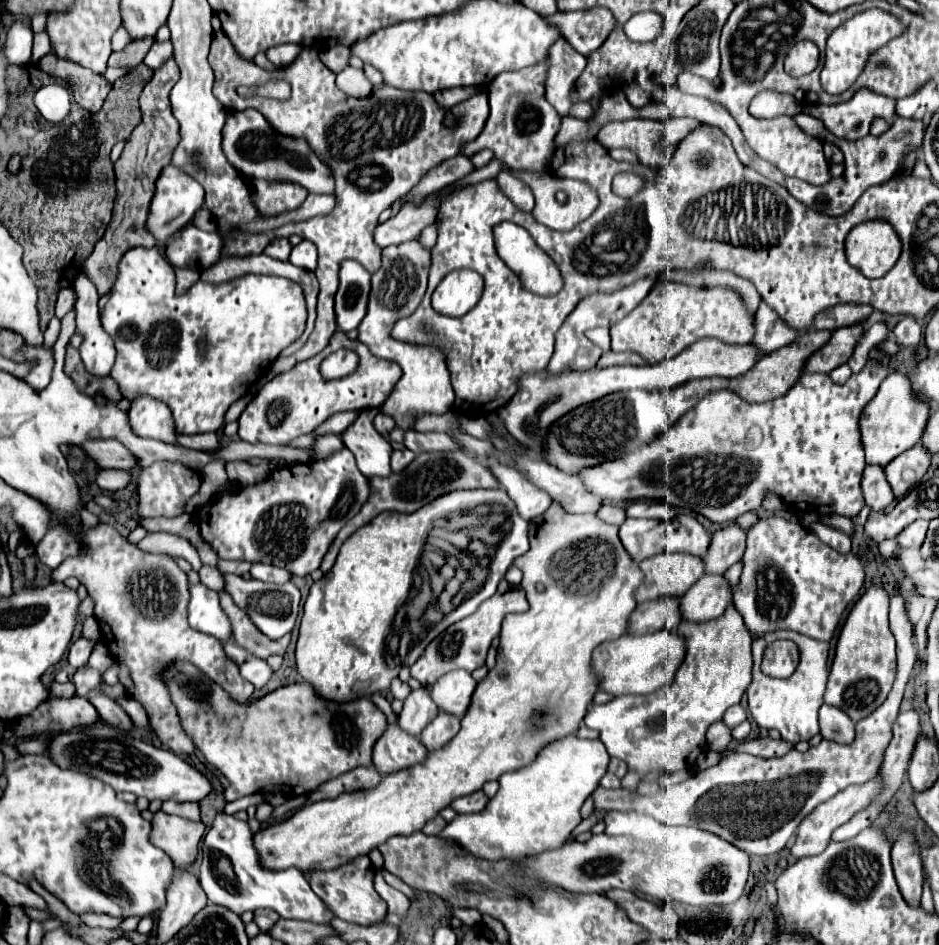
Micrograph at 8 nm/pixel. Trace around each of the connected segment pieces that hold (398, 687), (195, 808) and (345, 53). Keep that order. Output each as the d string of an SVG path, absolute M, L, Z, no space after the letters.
M395 678L393 684L391 684L391 692L393 692L393 696L395 696L397 700L405 700L405 698L409 696L411 688L409 688L409 684L405 684L405 682L401 682L399 678Z
M167 800L167 802L163 802L161 810L167 814L187 818L187 820L199 820L199 804L197 802L171 802L171 800Z
M335 46L335 48L329 48L325 52L319 54L321 62L335 74L339 74L343 68L349 66L349 58L351 58L351 50L347 46Z

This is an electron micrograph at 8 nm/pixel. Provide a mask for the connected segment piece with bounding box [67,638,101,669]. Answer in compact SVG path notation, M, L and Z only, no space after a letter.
M83 638L75 640L75 642L73 642L73 644L71 644L71 646L69 647L67 657L71 667L78 669L81 666L86 665L91 654L91 648L100 643L100 641L100 639L98 639L97 641L91 641L83 640Z

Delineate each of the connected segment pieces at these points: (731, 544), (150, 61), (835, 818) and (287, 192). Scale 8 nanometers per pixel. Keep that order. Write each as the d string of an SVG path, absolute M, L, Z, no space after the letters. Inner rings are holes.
M729 524L711 534L711 544L705 554L705 574L725 574L729 566L741 560L745 552L745 530Z
M155 42L155 44L149 48L149 52L147 52L147 56L145 56L143 62L145 62L149 68L157 70L157 68L163 66L171 56L173 56L173 46L171 46L171 42Z
M875 776L873 780L869 780L869 782L861 784L861 786L849 786L849 788L843 790L841 794L837 794L837 796L833 796L831 800L823 802L821 806L817 806L817 808L815 808L809 816L805 816L803 822L799 824L797 842L791 846L791 854L793 854L795 858L803 858L803 856L815 856L817 852L823 852L825 846L827 846L829 840L831 840L831 832L833 832L837 826L849 822L861 808L865 808L865 806L873 800L873 796L877 796L877 792L879 792L881 788L883 788L883 786L881 786L881 778Z
M247 178L249 186L253 186L253 206L261 210L261 214L279 214L285 210L293 210L301 206L307 196L303 186L291 182L265 182L257 178Z

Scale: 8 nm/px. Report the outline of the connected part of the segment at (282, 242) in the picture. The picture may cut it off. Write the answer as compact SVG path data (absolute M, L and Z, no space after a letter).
M275 238L263 250L263 254L271 256L271 258L277 258L277 260L287 260L289 258L289 252L291 252L291 244L289 244L287 238Z

